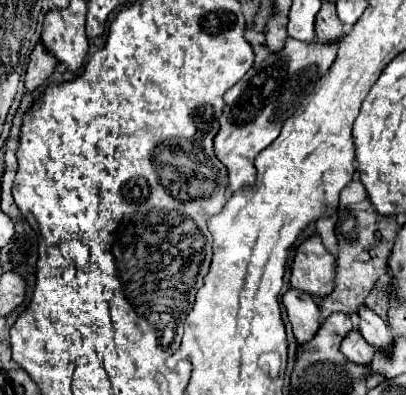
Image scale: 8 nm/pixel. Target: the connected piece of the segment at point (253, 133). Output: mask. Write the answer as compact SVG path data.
M288 36L282 52L268 54L264 62L252 66L250 72L226 92L226 108L220 116L220 132L214 138L214 152L230 172L232 190L256 180L254 158L278 138L284 120L296 112L300 100L312 92L312 86L332 66L340 42L342 40L300 44Z

